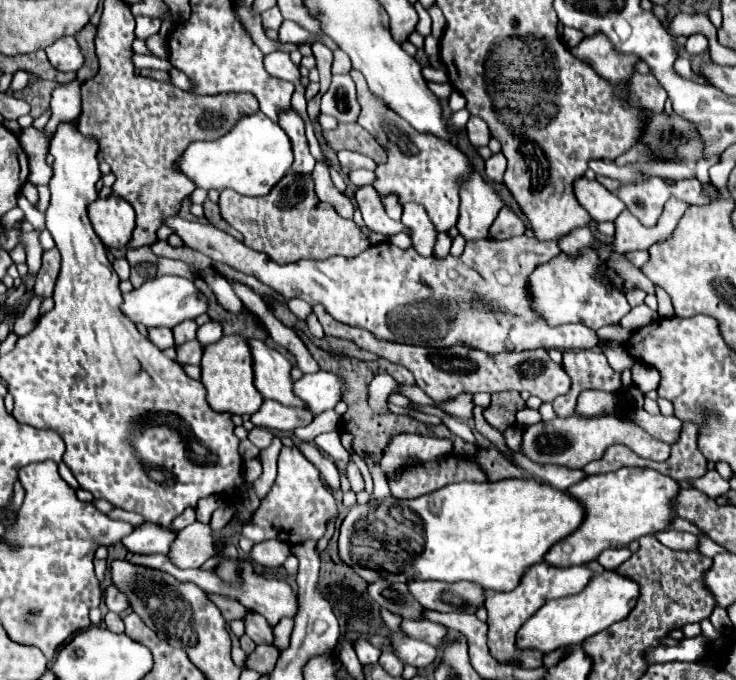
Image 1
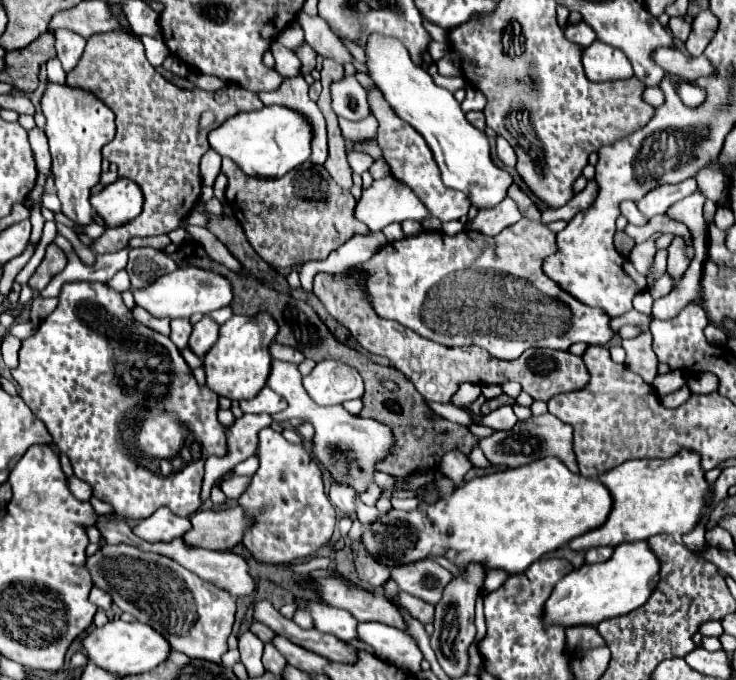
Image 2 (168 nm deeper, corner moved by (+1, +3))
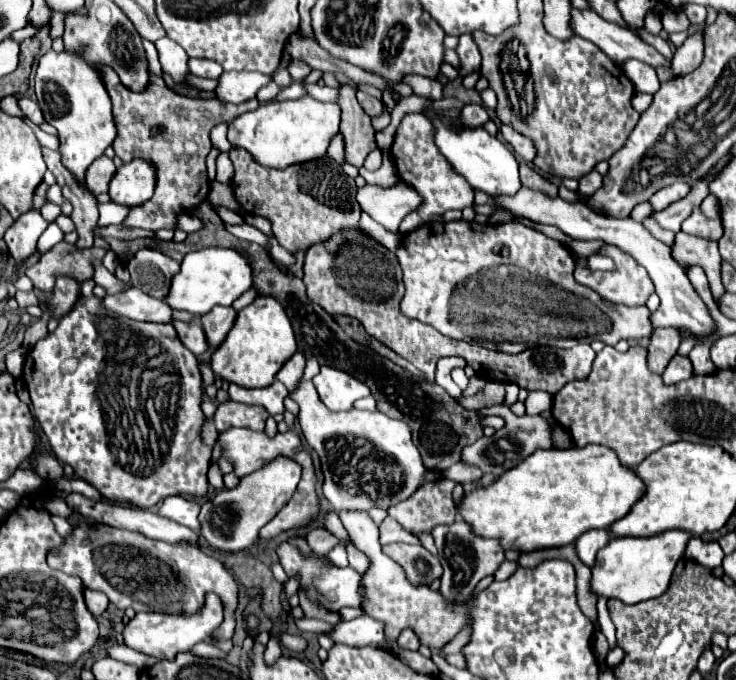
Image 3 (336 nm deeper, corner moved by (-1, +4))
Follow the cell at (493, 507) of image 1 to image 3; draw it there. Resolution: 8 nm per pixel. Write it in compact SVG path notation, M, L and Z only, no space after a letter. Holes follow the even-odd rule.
M588 444L584 448L572 446L566 450L536 450L532 456L528 456L528 460L514 466L510 472L504 472L492 484L466 492L462 500L456 502L456 510L458 516L468 522L472 532L476 532L476 536L496 538L504 550L524 554L540 548L566 546L576 542L580 534L592 528L608 528L628 514L642 492L642 480L630 468L624 468L610 448Z

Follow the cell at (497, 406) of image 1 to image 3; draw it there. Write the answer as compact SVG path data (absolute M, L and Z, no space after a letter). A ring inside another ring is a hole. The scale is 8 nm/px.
M488 380L482 392L478 392L476 396L470 396L470 398L462 398L460 404L464 404L464 408L486 408L486 406L502 404L504 396L506 396L504 384L496 382L496 380Z

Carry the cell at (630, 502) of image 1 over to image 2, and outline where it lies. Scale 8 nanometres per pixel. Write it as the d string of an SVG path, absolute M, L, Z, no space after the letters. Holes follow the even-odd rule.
M682 449L676 453L676 457L668 459L626 461L620 467L614 467L610 473L604 473L600 481L608 485L610 493L614 493L614 509L602 527L570 541L568 547L574 551L586 551L600 545L616 547L624 541L646 541L648 537L660 533L690 533L698 525L712 497L712 485L704 479L700 455L690 449Z

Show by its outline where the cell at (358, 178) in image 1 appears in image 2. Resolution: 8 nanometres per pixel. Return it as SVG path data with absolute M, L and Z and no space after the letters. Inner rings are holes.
M383 159L375 160L368 171L374 180L382 179L390 175L389 166Z

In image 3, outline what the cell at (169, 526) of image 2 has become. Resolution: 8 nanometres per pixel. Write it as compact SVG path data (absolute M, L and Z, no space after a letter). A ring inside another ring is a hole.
M172 496L172 498L166 498L162 502L158 516L164 516L168 520L176 520L178 524L184 524L184 526L192 528L194 532L198 532L198 528L200 528L198 512L200 512L200 504L196 500Z

